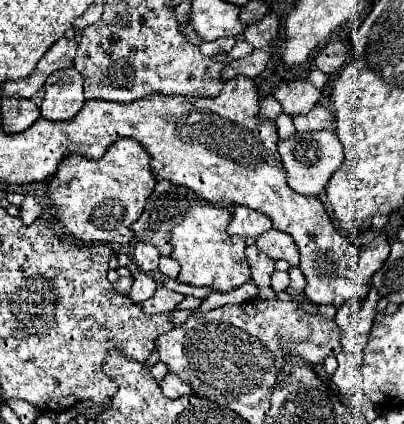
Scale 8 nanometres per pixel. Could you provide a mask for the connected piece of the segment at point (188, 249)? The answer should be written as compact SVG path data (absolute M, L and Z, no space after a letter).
M209 202L193 204L183 222L173 228L171 234L171 258L181 264L181 272L177 276L179 282L191 286L213 286L217 292L229 292L251 278L249 266L245 262L245 240L231 238L227 234L227 226L233 214L221 206L209 206Z

